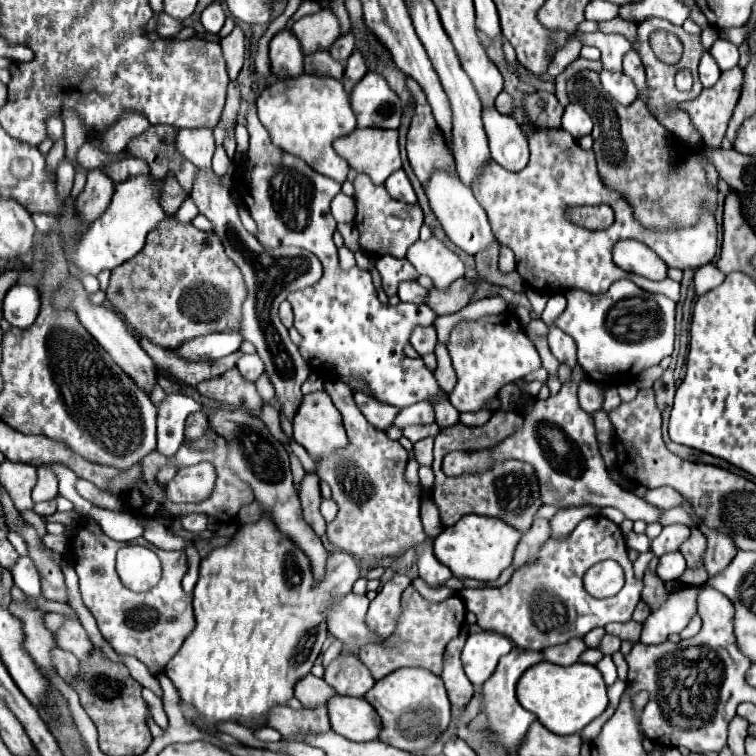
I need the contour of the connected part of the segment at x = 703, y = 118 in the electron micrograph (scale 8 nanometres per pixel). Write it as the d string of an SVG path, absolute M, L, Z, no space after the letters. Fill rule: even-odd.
M736 66L728 72L722 72L720 80L712 88L702 90L696 100L684 102L684 110L688 110L694 126L704 136L704 146L720 146L732 110L740 98L742 80L742 68Z

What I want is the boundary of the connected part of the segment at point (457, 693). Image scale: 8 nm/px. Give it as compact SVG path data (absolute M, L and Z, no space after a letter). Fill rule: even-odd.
M464 628L456 638L452 638L444 652L444 672L442 680L448 690L448 698L454 706L466 706L474 694L474 688L470 680L466 678L460 662L460 652L464 648L464 642L468 638L468 628Z

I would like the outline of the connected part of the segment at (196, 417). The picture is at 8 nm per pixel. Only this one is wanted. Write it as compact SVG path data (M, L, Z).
M194 412L194 414L188 416L188 420L186 420L186 440L200 438L206 430L208 430L208 424L206 424L206 416L202 412Z

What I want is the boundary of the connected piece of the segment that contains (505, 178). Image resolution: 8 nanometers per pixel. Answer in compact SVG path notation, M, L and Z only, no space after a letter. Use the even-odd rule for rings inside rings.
M528 122L528 144L530 144L530 162L520 172L508 172L494 160L484 164L480 180L472 186L476 200L484 206L488 222L496 240L508 246L516 256L516 270L524 282L536 290L552 292L554 288L570 290L580 288L590 294L602 294L610 288L614 280L628 278L636 286L648 292L660 292L674 302L680 298L680 284L672 282L650 282L646 278L634 276L618 268L612 260L612 246L618 240L634 238L650 247L668 267L700 268L714 260L718 238L716 222L708 210L702 210L700 222L692 228L674 230L674 232L654 232L640 226L632 218L628 202L604 186L596 170L594 152L580 150L578 142L562 128L540 128ZM608 204L614 210L614 224L606 230L586 230L572 224L566 218L566 210L574 206L596 206Z

